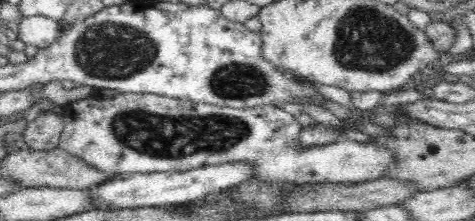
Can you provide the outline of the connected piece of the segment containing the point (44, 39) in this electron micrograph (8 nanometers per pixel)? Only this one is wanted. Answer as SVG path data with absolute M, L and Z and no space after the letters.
M47 16L23 17L18 27L16 37L25 45L37 46L38 50L49 47L62 31L59 21Z

